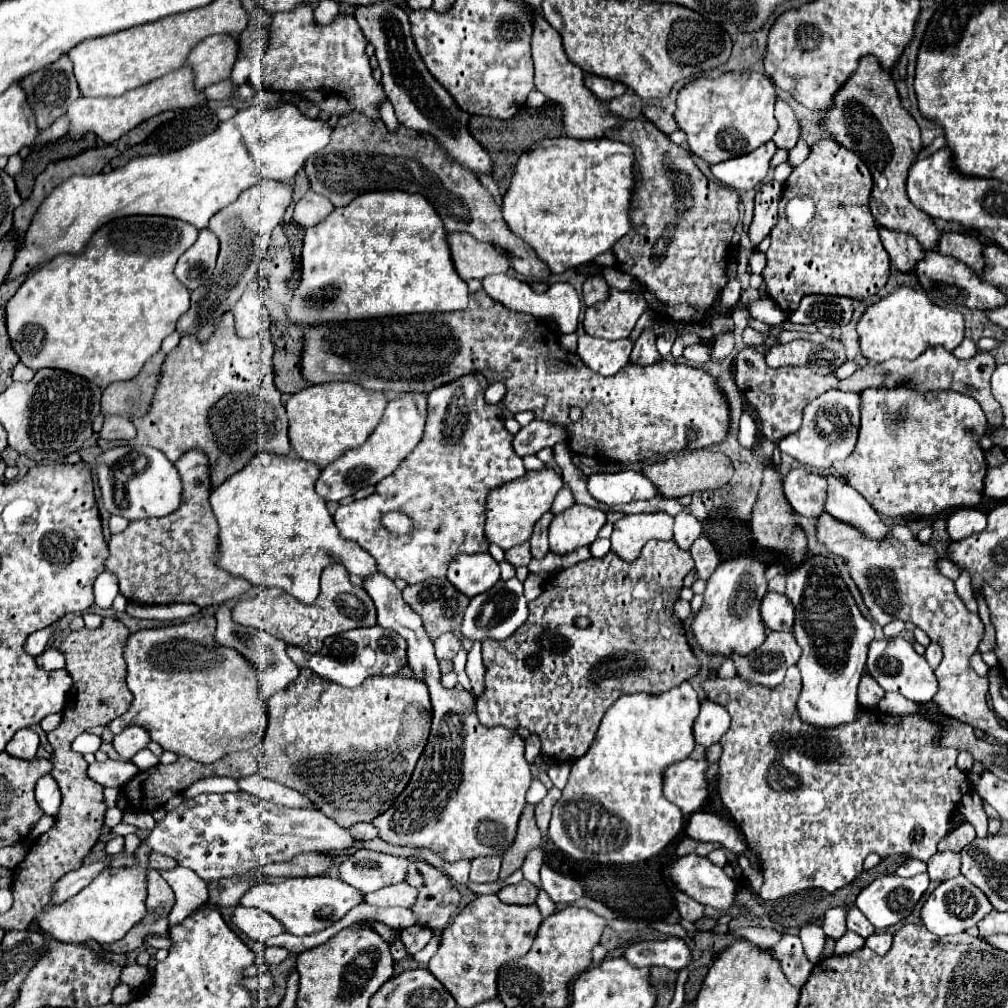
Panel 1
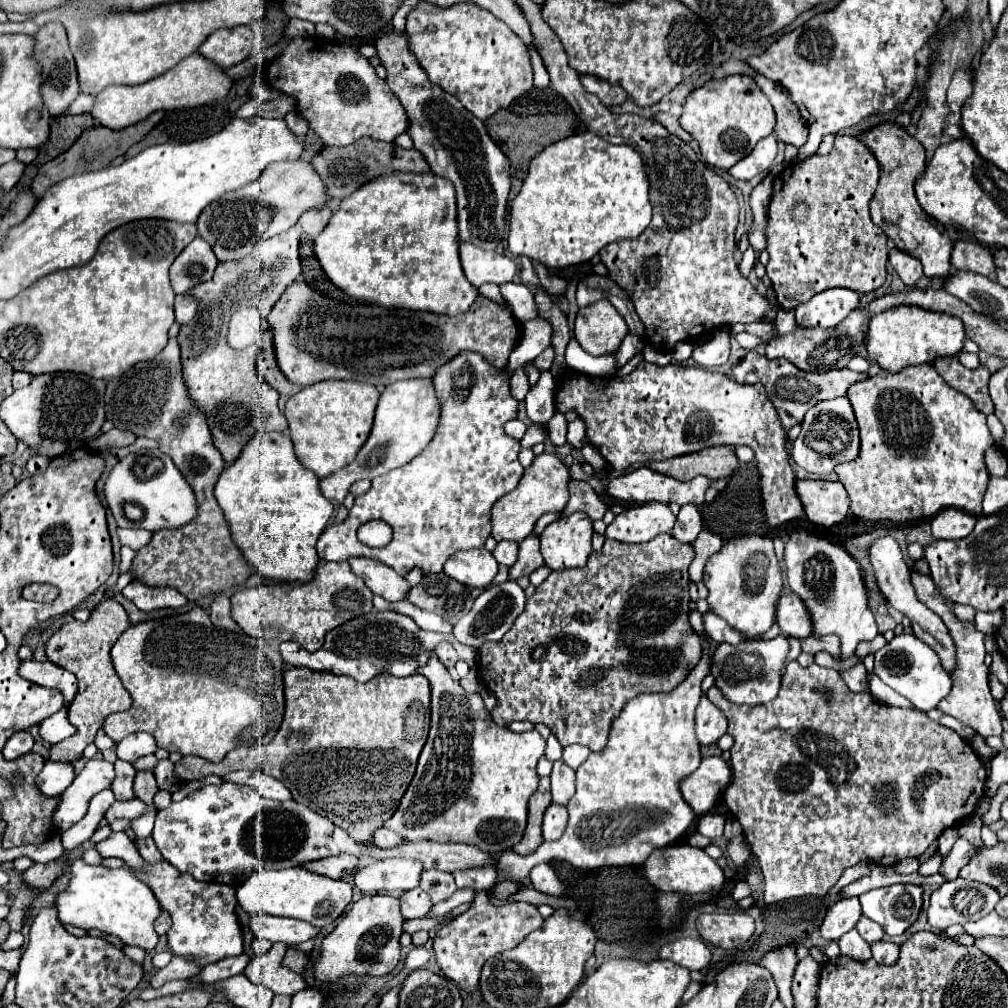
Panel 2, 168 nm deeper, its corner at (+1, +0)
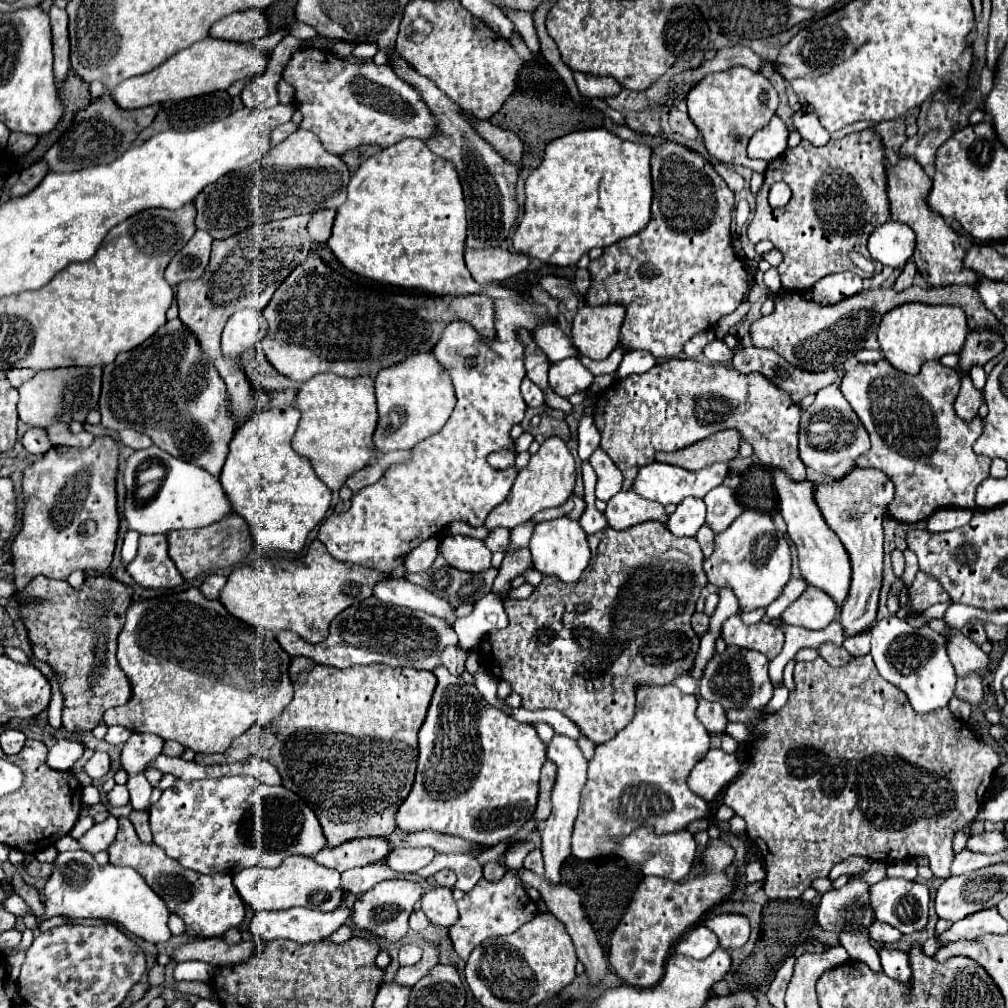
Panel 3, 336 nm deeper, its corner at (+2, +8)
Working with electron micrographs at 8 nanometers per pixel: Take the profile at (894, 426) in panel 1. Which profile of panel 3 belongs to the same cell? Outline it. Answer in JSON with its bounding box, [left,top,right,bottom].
[839,359,991,523]

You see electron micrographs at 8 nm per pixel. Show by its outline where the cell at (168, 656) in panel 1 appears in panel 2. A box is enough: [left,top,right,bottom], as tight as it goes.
[104,607,284,763]

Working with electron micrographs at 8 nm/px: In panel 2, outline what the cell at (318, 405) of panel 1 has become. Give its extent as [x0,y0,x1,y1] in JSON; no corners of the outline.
[286,381,380,479]

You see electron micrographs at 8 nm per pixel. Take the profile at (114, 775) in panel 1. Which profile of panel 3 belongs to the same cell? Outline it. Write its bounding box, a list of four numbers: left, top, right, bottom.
[83,751,111,781]

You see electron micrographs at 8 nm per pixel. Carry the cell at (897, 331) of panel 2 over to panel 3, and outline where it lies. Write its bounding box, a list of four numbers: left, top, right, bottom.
[879,303,969,375]

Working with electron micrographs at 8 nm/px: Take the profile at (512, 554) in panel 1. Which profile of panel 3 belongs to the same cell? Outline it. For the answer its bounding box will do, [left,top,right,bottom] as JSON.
[483,527,509,551]

